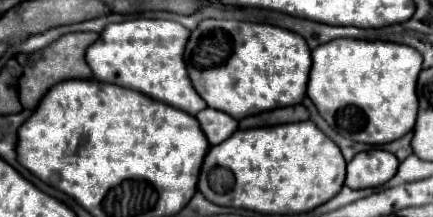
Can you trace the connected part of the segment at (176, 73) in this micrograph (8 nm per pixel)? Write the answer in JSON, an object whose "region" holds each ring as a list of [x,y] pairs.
{"region":[[[132,19],[124,23],[112,23],[100,33],[100,39],[88,47],[86,59],[98,81],[140,91],[156,101],[196,115],[208,105],[188,79],[184,63],[184,43],[188,41],[188,35],[190,29],[176,21],[164,19]]]}

